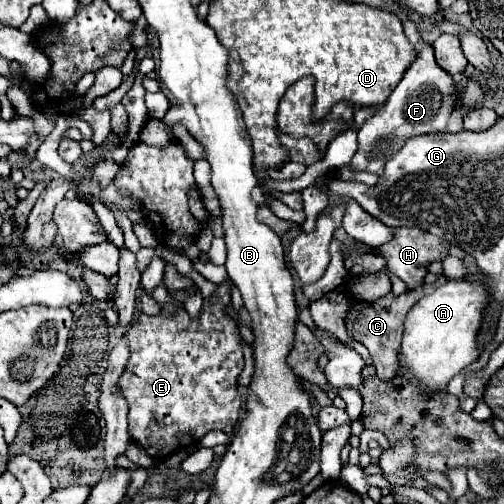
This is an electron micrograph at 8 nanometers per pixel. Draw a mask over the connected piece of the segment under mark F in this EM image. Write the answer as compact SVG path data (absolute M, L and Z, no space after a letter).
M425 43L417 51L415 61L409 65L399 85L389 95L385 107L379 109L371 119L367 119L359 129L359 149L351 161L351 167L357 171L371 171L381 175L385 159L391 159L405 145L405 141L417 135L443 131L455 105L455 93L457 87L453 77L437 65L433 47Z

